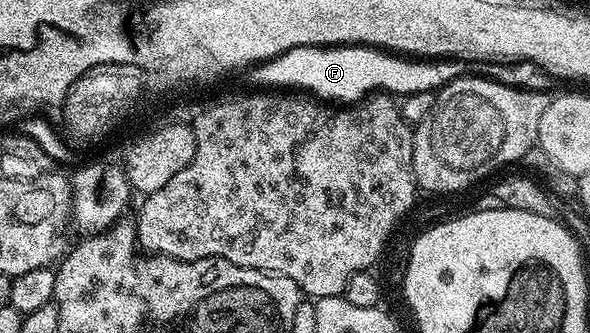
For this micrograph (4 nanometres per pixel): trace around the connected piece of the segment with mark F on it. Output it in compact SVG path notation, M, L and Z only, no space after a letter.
M367 45L359 47L295 47L245 72L252 89L299 89L332 103L350 105L373 93L400 97L416 92L436 92L456 79L465 78L464 59L417 59Z

